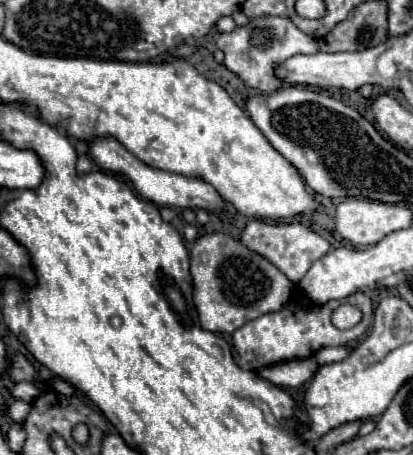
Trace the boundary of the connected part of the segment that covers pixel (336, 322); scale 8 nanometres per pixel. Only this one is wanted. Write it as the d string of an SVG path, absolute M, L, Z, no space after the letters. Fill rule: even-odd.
M343 304L340 308L334 310L332 314L331 321L332 324L338 329L350 329L358 324L362 320L361 311L350 304ZM352 316L352 318L350 318Z

